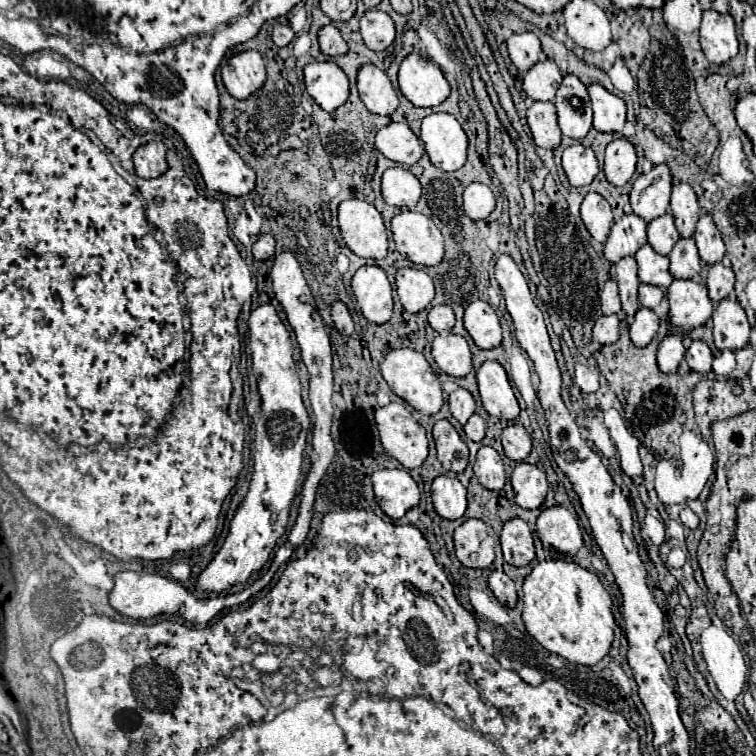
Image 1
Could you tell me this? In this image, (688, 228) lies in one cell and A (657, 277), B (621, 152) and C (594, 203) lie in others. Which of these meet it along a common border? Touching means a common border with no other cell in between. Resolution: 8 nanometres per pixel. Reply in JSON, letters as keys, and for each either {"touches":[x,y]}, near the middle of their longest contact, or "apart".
{"A":"apart","B":"apart","C":"apart"}

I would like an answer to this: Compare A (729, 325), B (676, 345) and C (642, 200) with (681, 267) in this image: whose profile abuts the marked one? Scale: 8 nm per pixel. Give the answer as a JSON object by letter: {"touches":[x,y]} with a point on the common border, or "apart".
{"A":"apart","B":"apart","C":"apart"}

